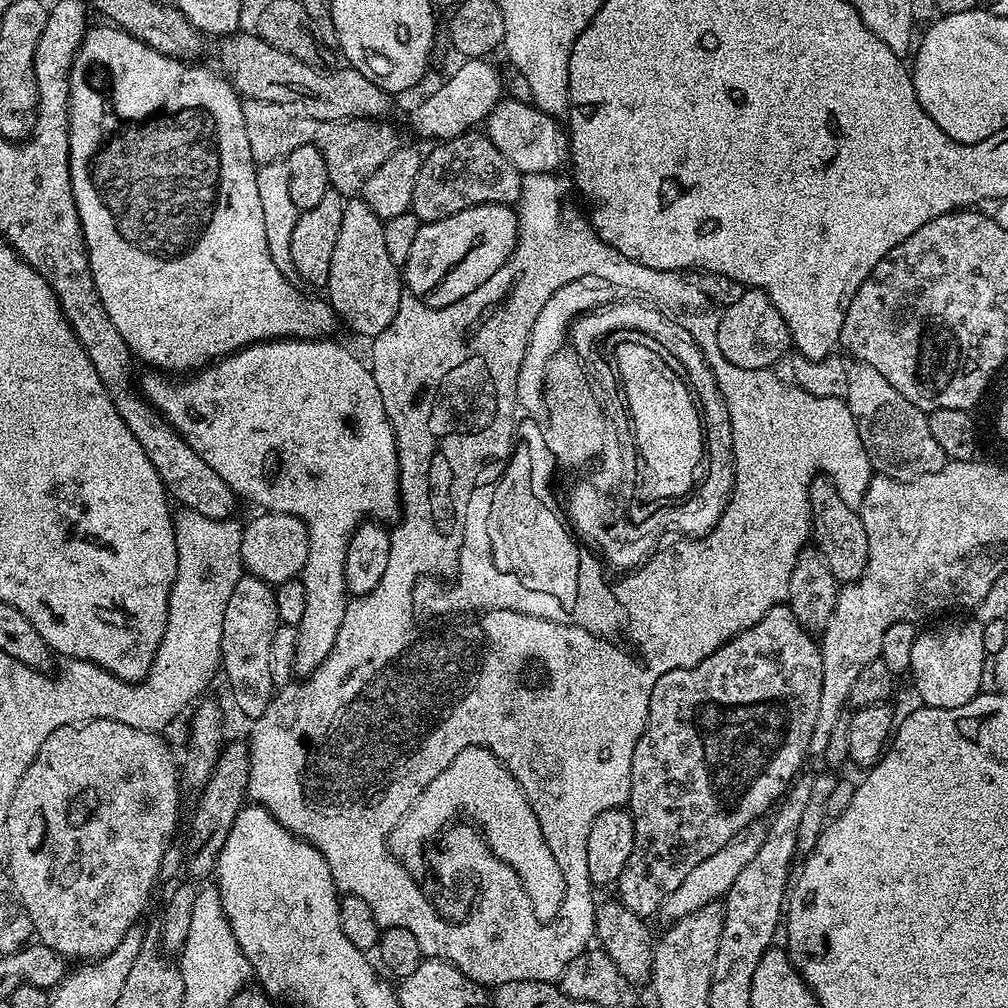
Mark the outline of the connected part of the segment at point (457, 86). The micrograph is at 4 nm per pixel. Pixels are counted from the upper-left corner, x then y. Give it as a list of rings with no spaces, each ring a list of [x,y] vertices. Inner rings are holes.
[[[468,58],[464,65],[445,82],[436,88],[412,112],[412,124],[432,142],[453,140],[466,131],[475,129],[476,124],[485,121],[490,110],[502,98],[504,82],[497,70],[484,58]]]

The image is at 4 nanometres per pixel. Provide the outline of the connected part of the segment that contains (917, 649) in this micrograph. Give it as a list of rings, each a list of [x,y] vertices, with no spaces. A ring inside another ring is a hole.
[[[975,618],[960,620],[957,624],[944,624],[941,628],[921,631],[910,653],[911,683],[918,690],[921,701],[930,708],[953,708],[966,706],[980,695],[984,680],[983,628]]]

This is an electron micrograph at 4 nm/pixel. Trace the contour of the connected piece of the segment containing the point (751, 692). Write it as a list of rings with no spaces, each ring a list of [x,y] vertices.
[[[787,603],[771,608],[767,616],[762,617],[754,626],[742,630],[734,638],[730,638],[722,646],[718,646],[709,656],[694,665],[693,668],[680,668],[659,674],[651,681],[650,710],[647,712],[648,725],[644,727],[642,738],[638,738],[638,746],[634,746],[634,762],[632,763],[632,789],[628,795],[632,820],[636,824],[636,849],[626,862],[626,870],[622,870],[618,881],[618,899],[631,912],[642,918],[656,916],[662,902],[698,866],[698,862],[706,862],[710,854],[718,854],[728,842],[739,836],[745,828],[755,825],[756,820],[768,807],[771,809],[787,793],[790,785],[797,779],[800,767],[804,764],[804,756],[809,755],[810,738],[814,734],[814,722],[818,722],[818,698],[822,698],[822,654],[820,644],[813,633],[801,626]]]

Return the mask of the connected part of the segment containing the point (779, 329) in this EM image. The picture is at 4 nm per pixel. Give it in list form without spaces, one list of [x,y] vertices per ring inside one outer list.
[[[748,288],[734,302],[734,306],[723,309],[720,312],[720,321],[716,333],[715,351],[720,351],[720,356],[724,360],[729,360],[736,368],[749,368],[756,372],[759,368],[768,368],[771,364],[776,364],[784,355],[788,348],[793,347],[792,335],[774,302],[759,288]]]

